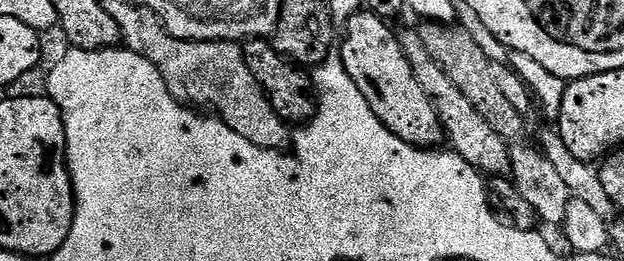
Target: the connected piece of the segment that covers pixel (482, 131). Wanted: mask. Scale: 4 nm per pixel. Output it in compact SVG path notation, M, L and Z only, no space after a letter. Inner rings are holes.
M400 31L398 37L405 50L405 58L409 58L409 66L413 66L413 75L417 82L421 82L421 90L425 90L429 102L433 102L433 110L437 110L446 143L458 156L465 158L465 162L469 162L488 177L510 173L511 154L508 141L497 134L497 130L493 130L493 126L489 126L489 122L485 122L481 114L477 114L473 102L469 102L469 98L465 98L465 94L461 94L457 86L453 86L449 74L445 74L445 70L441 70L441 66L437 66L437 62L429 58L429 50L425 50L425 42L421 42L418 31Z

